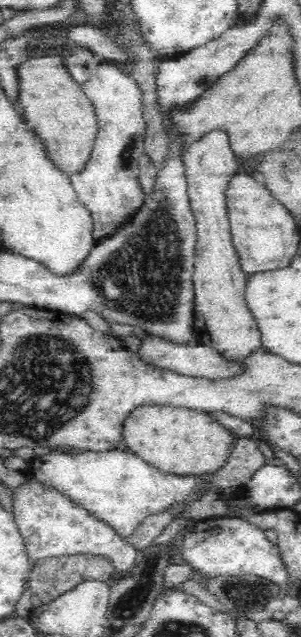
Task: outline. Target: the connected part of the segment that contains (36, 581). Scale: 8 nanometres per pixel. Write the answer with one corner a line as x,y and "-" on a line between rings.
79,552
76,554
47,556
38,559
31,565
28,581
32,591
39,596
44,604
49,603
49,600
55,599
63,592
73,589
78,583
85,580
112,583
114,581
114,571
113,562
107,556

